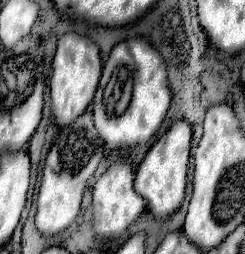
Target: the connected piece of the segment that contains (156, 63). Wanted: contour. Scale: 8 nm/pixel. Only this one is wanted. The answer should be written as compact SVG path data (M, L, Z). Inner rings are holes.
M142 37L138 39L128 39L128 41L120 41L112 53L110 59L104 63L104 71L102 71L102 79L94 97L94 123L98 129L98 135L102 137L102 141L106 143L108 149L122 149L122 147L132 147L138 143L146 143L162 125L166 111L172 103L172 93L166 81L166 63L162 59L162 55ZM118 65L128 65L132 69L132 77L134 77L134 91L132 91L132 101L128 105L128 109L116 117L116 115L106 115L104 105L102 105L102 91L112 75L112 69Z

